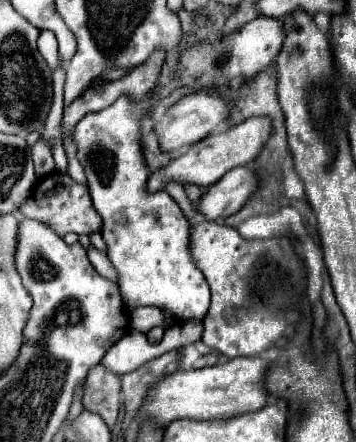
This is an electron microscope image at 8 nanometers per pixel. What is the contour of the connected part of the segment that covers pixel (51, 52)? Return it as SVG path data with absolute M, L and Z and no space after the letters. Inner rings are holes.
M41 30L39 38L37 38L37 46L39 46L41 56L51 66L51 70L63 68L63 62L59 60L59 54L57 54L57 40L55 40L55 34L51 30Z

